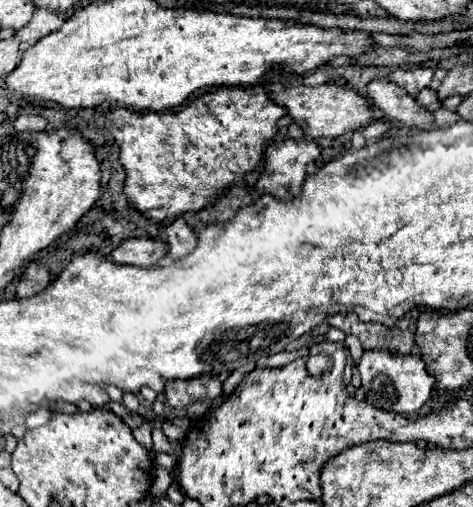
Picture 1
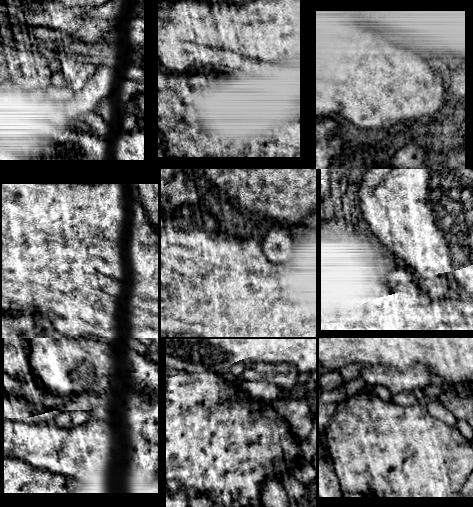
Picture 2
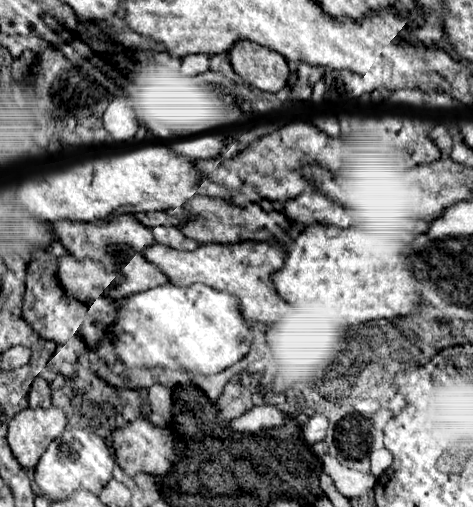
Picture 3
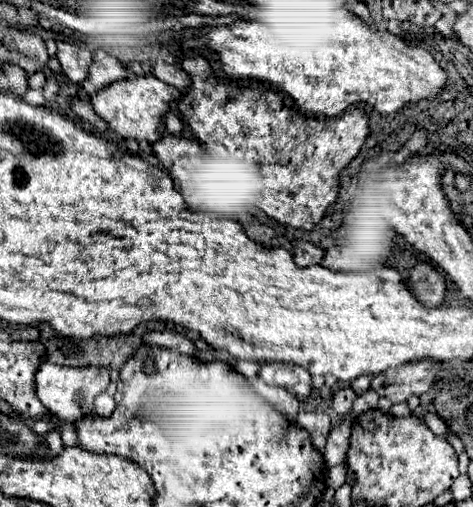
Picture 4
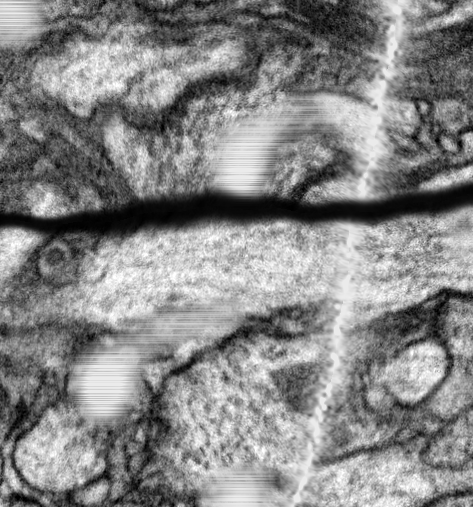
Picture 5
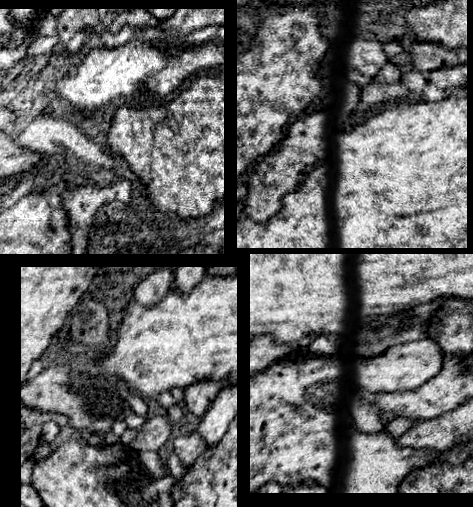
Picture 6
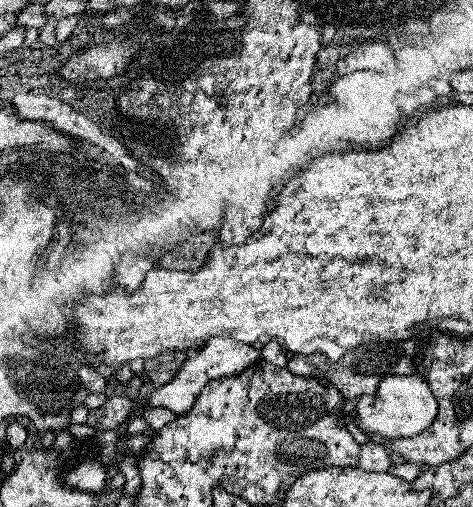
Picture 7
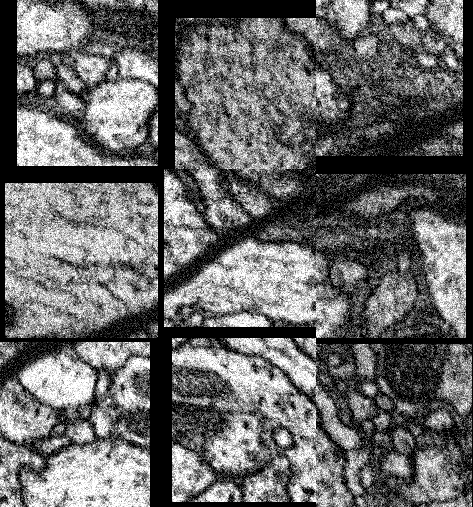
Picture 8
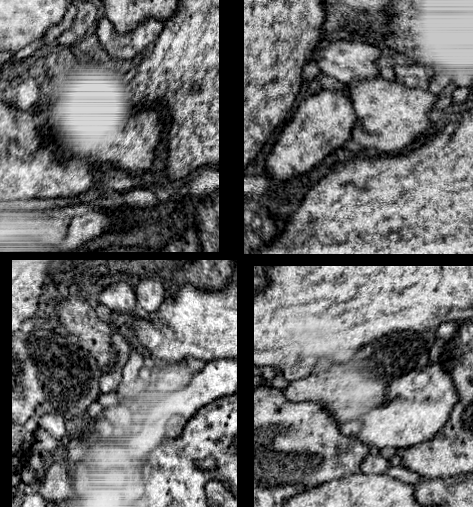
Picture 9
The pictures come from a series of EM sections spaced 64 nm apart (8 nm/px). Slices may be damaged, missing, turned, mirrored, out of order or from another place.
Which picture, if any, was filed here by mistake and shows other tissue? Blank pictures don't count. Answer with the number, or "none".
3

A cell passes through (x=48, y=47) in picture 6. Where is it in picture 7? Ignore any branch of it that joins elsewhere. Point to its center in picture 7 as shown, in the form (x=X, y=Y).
(x=14, y=39)

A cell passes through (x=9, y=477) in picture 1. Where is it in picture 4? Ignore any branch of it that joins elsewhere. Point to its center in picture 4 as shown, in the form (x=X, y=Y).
(x=462, y=490)

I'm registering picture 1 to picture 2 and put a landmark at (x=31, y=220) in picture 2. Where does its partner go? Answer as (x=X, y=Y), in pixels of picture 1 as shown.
(x=435, y=203)

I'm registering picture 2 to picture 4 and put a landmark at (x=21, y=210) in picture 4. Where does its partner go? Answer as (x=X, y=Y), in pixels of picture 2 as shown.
(x=14, y=219)

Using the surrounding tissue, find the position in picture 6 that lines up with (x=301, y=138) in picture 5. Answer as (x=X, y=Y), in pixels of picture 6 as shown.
(x=312, y=120)

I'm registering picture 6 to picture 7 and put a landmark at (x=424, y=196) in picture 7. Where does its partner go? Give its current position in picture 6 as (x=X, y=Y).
(x=383, y=189)

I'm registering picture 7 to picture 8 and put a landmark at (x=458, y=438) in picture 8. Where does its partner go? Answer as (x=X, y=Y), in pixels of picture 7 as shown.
(x=4, y=452)

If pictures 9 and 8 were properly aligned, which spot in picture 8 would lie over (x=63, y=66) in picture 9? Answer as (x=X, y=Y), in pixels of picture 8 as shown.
(x=427, y=86)

